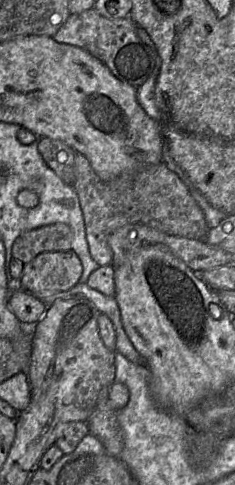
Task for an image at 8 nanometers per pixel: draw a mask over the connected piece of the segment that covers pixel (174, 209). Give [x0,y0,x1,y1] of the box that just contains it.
[74,152,209,266]

